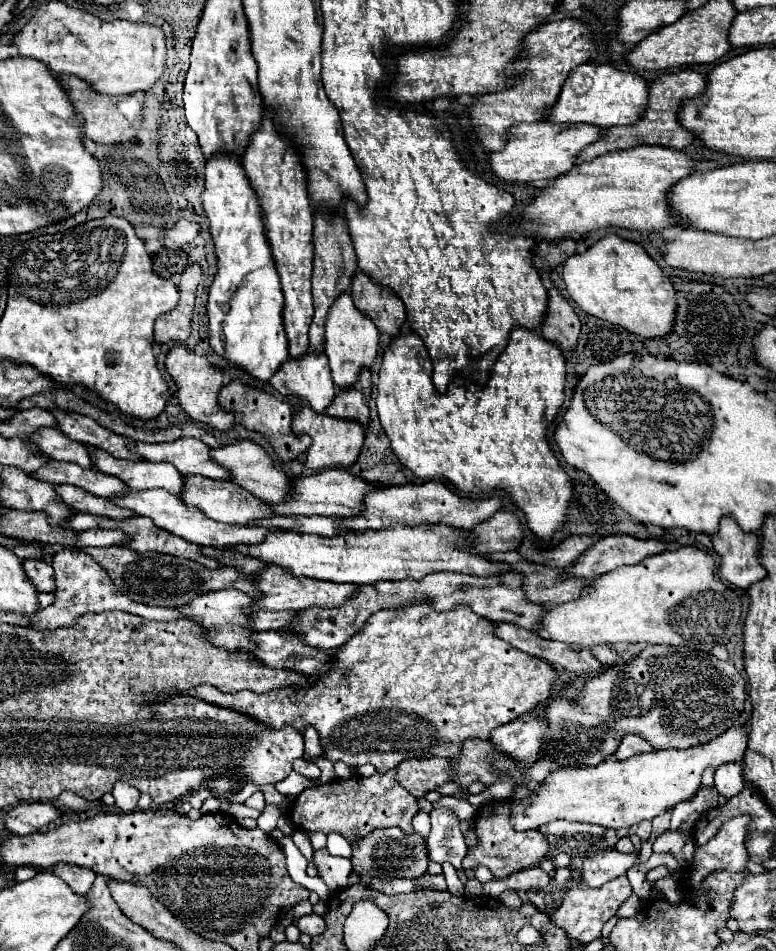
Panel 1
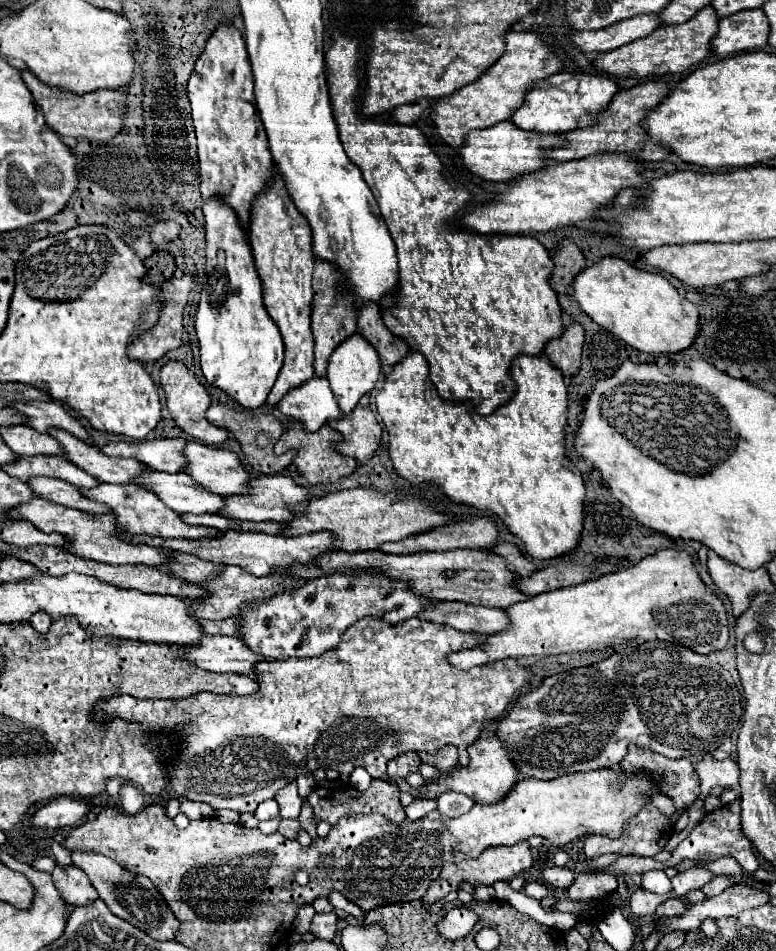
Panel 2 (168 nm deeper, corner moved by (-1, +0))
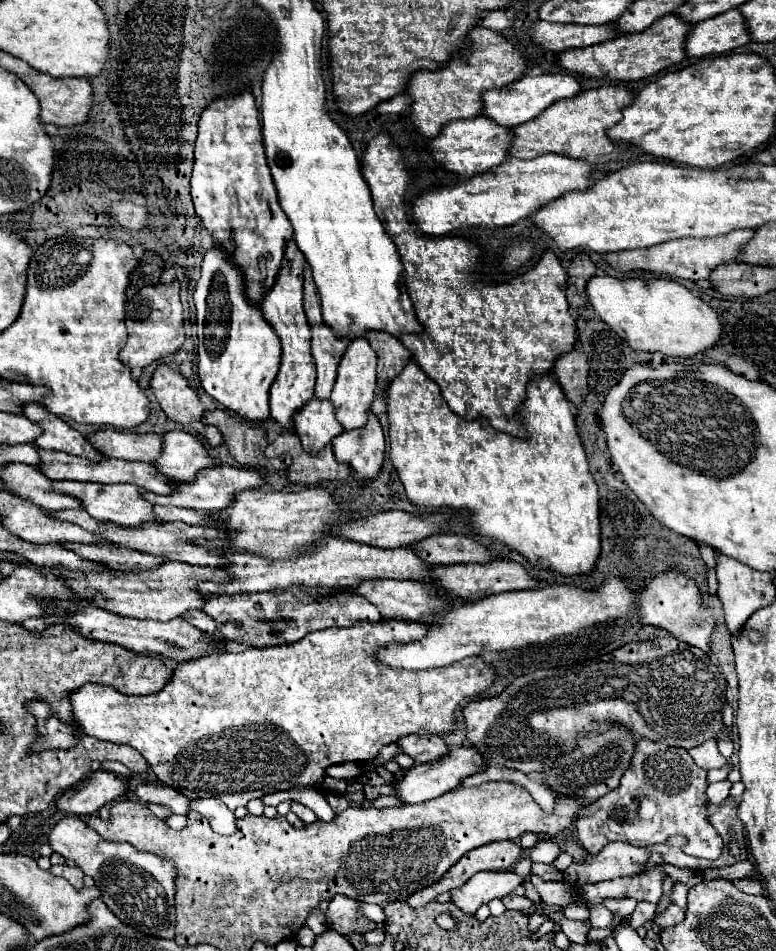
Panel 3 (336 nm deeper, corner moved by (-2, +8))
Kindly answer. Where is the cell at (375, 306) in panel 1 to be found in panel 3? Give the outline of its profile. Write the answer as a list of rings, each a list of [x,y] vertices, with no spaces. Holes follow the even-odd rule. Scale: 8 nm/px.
[[[368,332],[366,340],[378,354],[378,388],[386,390],[392,378],[406,368],[412,354],[408,352],[408,348],[402,346],[398,338],[386,332]]]

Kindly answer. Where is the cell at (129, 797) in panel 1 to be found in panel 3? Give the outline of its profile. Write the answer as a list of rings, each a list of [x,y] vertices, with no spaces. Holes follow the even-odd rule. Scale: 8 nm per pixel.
[[[142,784],[134,790],[136,798],[143,803],[160,804],[166,806],[174,814],[188,814],[188,798],[168,786]]]

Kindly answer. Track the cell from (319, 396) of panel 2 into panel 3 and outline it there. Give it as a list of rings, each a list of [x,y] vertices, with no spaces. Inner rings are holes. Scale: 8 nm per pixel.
[[[310,400],[302,410],[294,416],[296,434],[302,440],[302,448],[306,452],[320,452],[328,444],[332,444],[334,436],[338,436],[344,428],[334,418],[334,406],[330,400]]]

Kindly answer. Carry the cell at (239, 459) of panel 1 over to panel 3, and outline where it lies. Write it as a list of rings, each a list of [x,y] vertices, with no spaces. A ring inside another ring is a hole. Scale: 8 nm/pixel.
[[[172,430],[162,434],[162,452],[152,464],[168,480],[186,482],[194,480],[202,468],[210,468],[216,462],[206,454],[204,444],[194,434]]]

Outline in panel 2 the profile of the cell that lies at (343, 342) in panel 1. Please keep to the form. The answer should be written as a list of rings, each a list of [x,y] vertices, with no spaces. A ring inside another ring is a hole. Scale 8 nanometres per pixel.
[[[361,334],[349,336],[349,340],[343,340],[333,350],[333,354],[329,358],[329,366],[327,366],[327,380],[333,388],[333,394],[335,394],[335,400],[341,408],[341,412],[349,414],[349,410],[353,410],[357,406],[359,398],[375,388],[379,372],[381,372],[381,362],[379,362],[377,350]]]

